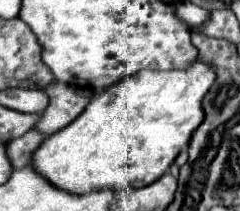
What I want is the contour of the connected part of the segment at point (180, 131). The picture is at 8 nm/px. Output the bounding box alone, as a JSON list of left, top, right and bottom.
[31,58,215,194]

